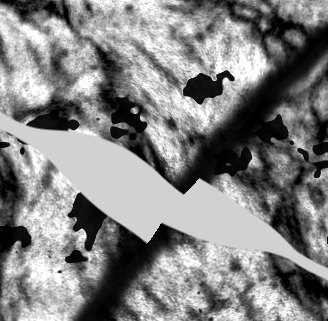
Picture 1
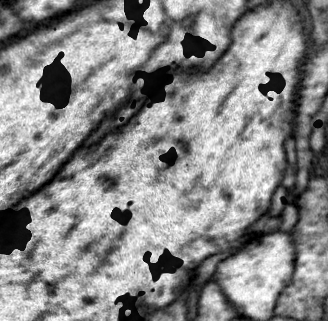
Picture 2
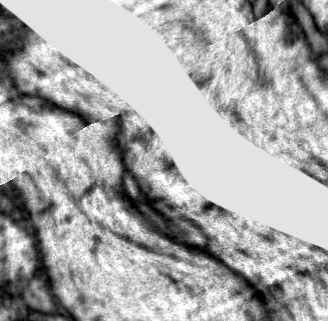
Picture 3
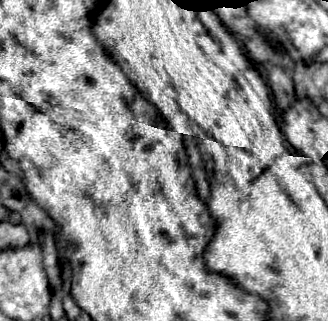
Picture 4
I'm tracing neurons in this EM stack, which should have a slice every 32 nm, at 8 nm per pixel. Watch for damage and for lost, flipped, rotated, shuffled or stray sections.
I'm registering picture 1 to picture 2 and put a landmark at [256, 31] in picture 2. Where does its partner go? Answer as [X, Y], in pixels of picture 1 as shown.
[83, 13]

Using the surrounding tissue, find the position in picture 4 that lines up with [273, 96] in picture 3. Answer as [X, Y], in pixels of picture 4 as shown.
[94, 197]

